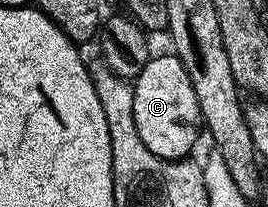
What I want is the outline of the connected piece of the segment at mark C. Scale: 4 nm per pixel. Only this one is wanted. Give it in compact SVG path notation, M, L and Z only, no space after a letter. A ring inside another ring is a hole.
M166 52L166 54L161 54L158 56L150 57L149 63L143 68L143 72L139 72L139 76L132 83L132 88L134 90L134 114L135 114L135 126L139 132L139 140L143 140L143 144L148 148L148 150L155 156L160 158L167 158L170 160L181 160L193 150L193 145L197 142L197 126L199 130L199 123L201 122L201 113L199 112L199 104L195 100L195 88L191 88L191 76L187 76L187 68L183 68L183 64L178 60L177 55L172 52Z

